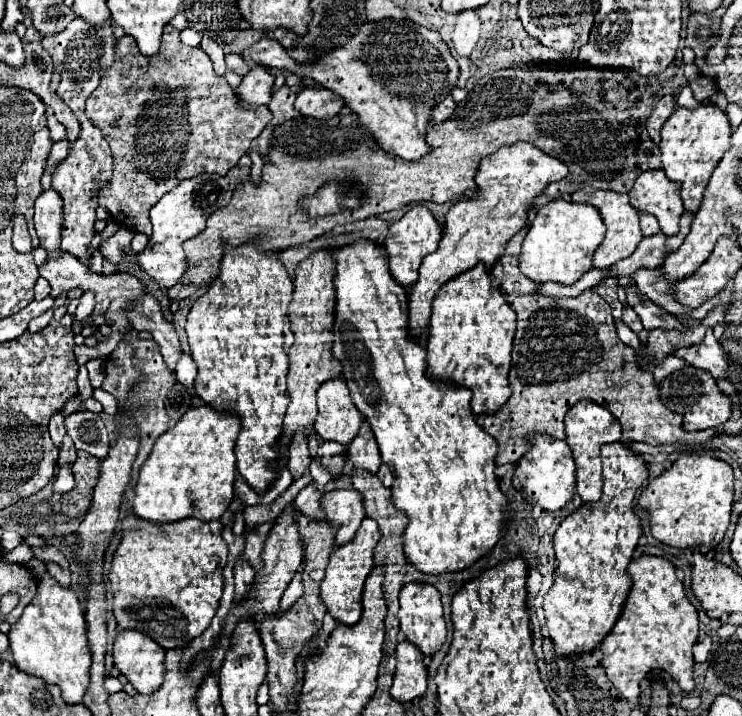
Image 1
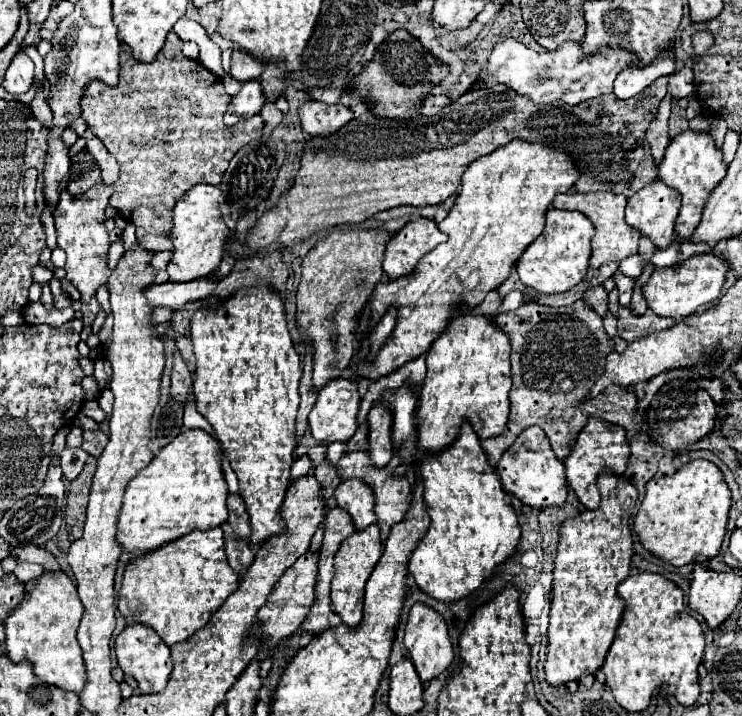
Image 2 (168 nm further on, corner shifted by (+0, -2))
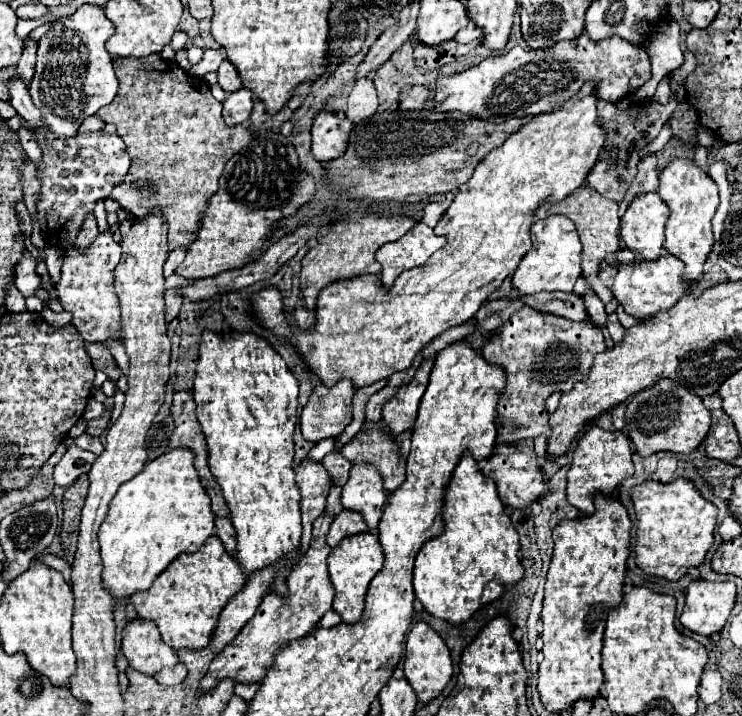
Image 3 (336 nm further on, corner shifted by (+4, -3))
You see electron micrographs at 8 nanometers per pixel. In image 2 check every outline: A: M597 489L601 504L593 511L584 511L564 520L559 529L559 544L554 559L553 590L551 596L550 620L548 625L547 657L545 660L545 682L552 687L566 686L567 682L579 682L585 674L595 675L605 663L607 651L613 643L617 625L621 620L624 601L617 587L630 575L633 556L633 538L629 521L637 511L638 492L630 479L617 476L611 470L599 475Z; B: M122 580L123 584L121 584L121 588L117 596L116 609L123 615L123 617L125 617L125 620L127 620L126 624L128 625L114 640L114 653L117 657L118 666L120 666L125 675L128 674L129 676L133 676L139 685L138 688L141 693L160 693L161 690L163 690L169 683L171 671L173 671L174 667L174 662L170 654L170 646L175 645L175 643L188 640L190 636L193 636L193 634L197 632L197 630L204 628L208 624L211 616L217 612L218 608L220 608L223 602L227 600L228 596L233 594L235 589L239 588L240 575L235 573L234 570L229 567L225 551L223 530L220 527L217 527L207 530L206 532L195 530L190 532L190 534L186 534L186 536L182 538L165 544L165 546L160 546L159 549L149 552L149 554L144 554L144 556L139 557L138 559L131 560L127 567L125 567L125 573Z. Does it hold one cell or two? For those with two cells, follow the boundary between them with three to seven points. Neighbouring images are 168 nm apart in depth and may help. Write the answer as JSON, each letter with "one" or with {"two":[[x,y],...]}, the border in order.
{"A":"one","B":{"two":[[128,624],[132,622],[147,623],[169,646]]}}

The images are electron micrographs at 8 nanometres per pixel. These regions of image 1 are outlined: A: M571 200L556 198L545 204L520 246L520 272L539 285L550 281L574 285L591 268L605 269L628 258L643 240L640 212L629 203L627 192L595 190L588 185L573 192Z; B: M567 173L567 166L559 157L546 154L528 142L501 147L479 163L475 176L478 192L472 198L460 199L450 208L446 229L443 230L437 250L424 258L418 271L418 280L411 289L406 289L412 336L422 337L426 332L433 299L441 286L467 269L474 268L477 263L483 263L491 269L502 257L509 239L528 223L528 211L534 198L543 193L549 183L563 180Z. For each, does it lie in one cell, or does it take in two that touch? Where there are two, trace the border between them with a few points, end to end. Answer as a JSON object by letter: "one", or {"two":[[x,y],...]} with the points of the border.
{"A":{"two":[[572,201],[591,203],[597,209],[605,227],[603,239],[592,255],[593,266]]},"B":"one"}

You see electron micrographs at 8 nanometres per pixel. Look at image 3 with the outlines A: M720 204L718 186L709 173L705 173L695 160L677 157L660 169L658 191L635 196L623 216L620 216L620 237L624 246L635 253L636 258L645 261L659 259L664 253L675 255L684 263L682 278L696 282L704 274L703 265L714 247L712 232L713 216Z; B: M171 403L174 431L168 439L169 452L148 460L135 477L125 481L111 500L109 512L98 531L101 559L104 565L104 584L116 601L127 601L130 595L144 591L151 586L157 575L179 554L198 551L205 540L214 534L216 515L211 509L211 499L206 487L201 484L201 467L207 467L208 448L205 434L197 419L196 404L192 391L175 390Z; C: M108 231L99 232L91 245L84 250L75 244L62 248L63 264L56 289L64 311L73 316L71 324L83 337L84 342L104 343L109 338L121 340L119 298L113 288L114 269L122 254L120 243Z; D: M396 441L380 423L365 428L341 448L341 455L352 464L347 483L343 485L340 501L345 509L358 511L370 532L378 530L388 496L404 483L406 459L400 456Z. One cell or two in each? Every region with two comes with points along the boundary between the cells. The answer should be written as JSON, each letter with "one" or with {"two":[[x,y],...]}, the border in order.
{"A":{"two":[[655,192],[669,209],[669,215],[663,230],[663,249],[665,252]]},"B":{"two":[[170,449],[176,446],[184,446],[188,449],[194,455],[193,466],[199,474]]},"C":"one","D":{"two":[[352,464],[369,463],[381,477],[382,486],[388,495]]}}

